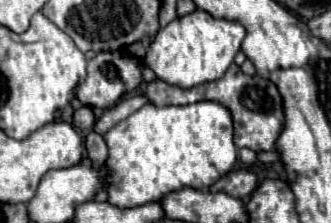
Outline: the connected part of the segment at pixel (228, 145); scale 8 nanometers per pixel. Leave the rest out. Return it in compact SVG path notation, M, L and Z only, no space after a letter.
M198 101L194 105L180 107L156 107L152 103L142 105L136 113L120 121L104 135L108 143L108 159L106 165L110 169L108 181L108 203L116 207L138 207L152 201L160 201L166 193L178 191L182 187L190 189L208 189L222 175L234 169L238 151L234 145L234 127L232 113L214 101Z

